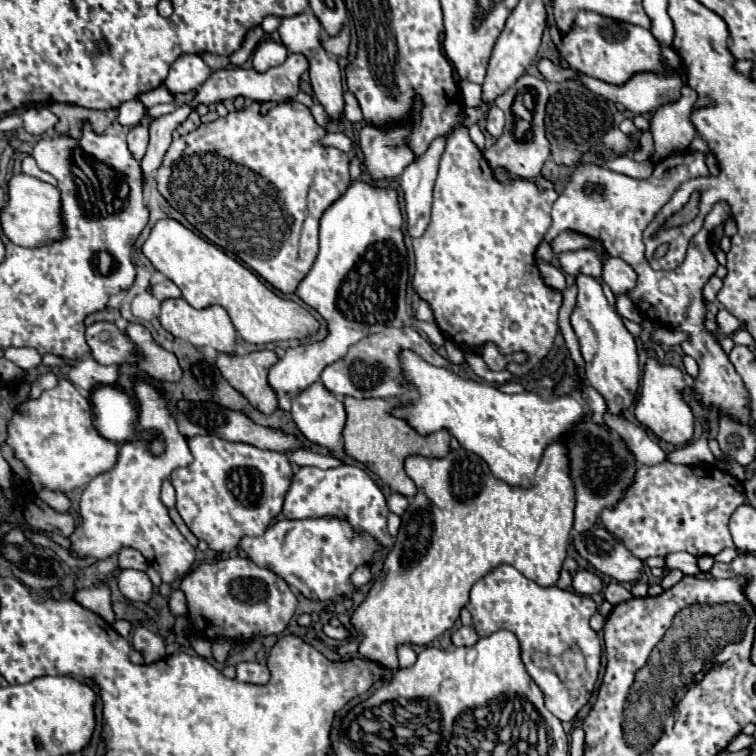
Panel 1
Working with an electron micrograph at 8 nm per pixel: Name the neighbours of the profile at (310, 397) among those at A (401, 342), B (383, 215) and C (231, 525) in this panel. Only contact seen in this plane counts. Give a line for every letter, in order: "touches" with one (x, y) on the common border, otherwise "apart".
A: touches (328, 389)
B: touches (307, 387)
C: apart

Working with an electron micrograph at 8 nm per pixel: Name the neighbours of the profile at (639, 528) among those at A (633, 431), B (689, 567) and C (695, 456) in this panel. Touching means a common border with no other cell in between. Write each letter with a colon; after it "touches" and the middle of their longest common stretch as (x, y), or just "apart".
A: touches (652, 465)
B: touches (682, 551)
C: touches (689, 464)

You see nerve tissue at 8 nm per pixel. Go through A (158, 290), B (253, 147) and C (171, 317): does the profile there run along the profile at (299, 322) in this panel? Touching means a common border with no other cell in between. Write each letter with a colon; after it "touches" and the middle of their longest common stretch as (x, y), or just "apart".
A: touches (173, 283)
B: touches (222, 249)
C: touches (210, 305)

